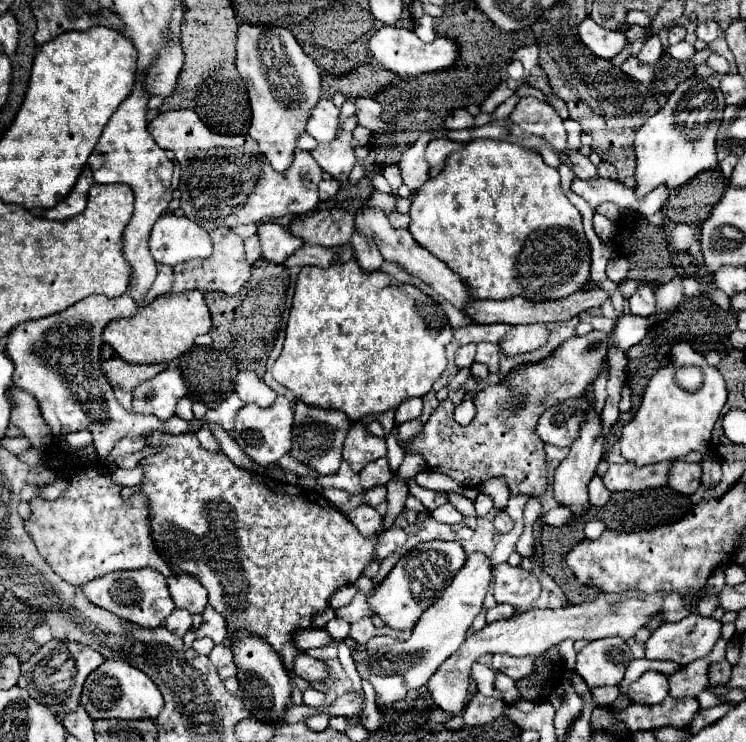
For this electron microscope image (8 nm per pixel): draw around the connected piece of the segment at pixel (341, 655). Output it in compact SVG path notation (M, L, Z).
M340 644L338 648L338 659L348 678L352 681L353 691L357 693L362 692L361 678L356 670L356 664L354 664L352 659L352 650L347 645Z

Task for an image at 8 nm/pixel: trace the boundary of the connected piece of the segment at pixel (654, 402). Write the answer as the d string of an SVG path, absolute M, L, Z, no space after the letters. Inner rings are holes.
M676 344L676 346L680 348L672 354L672 362L668 366L662 366L648 382L644 400L634 420L622 428L622 438L620 438L622 456L628 462L634 462L636 466L648 466L664 460L682 460L692 450L706 452L710 444L712 428L720 418L722 408L727 401L726 384L722 374L716 368L710 368L704 362L704 358L698 352L694 352L688 344Z

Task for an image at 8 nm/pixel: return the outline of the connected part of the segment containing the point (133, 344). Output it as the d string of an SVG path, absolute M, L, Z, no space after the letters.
M188 290L180 294L174 292L162 294L132 318L112 320L102 336L104 342L110 344L122 356L122 360L130 364L144 364L144 362L170 362L182 356L194 344L194 338L206 334L210 328L212 320L210 310L204 302L204 294L200 290Z

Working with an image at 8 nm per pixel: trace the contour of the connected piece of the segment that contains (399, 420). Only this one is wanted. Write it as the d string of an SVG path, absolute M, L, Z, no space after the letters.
M408 398L396 408L396 424L404 424L408 420L414 420L422 414L422 400L420 398Z

